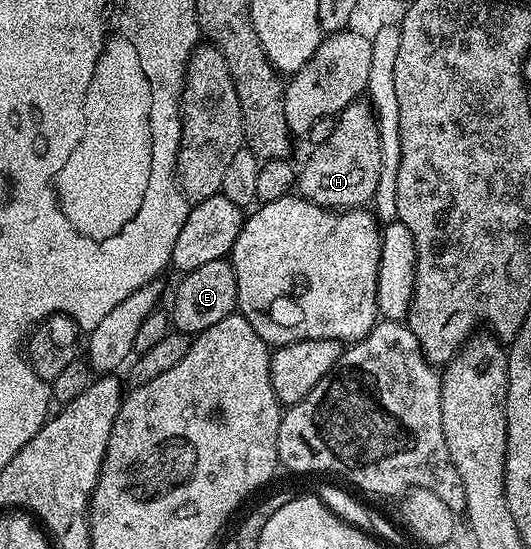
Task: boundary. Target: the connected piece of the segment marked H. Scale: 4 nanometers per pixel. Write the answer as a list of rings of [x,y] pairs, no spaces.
[[[359,99],[344,107],[334,122],[332,135],[323,145],[313,150],[314,154],[303,163],[296,173],[296,189],[306,200],[323,205],[326,209],[361,209],[369,206],[374,199],[376,183],[380,183],[380,135],[378,123],[374,120],[374,110],[369,100]]]

